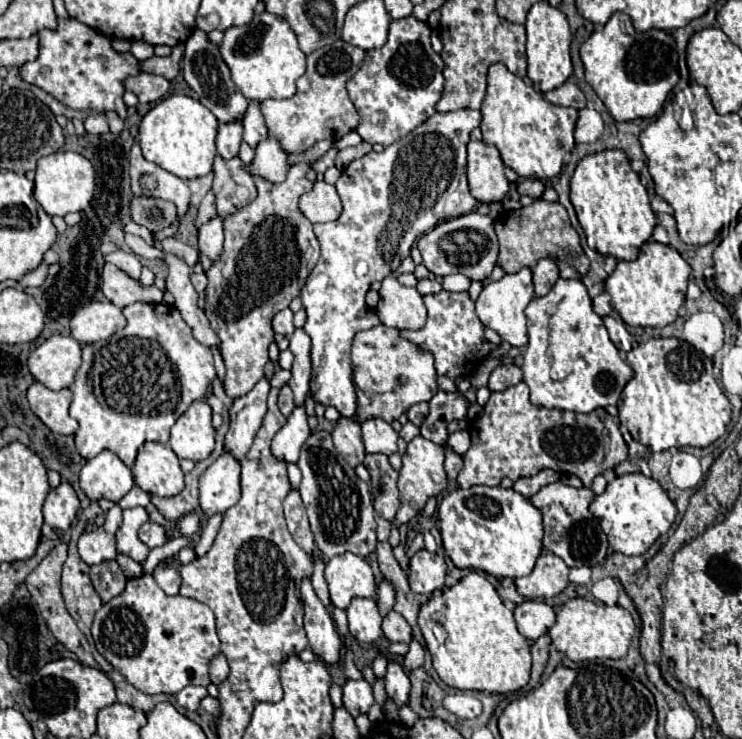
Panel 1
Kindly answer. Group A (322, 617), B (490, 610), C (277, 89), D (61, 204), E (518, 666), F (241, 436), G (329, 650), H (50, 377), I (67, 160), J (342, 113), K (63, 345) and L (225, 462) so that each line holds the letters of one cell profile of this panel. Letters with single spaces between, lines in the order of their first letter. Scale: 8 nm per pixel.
A G
B E
C
D I
F
H K
J
L

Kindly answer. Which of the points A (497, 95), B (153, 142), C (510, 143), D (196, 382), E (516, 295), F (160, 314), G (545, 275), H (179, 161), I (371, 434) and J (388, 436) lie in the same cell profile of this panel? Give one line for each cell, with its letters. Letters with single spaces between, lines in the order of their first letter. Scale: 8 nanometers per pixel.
A C
B H
D F
E
G
I J

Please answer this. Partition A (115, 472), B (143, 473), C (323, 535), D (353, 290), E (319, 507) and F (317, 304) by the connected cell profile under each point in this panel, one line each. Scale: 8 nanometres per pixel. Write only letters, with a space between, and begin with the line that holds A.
A
B
C E
D F

